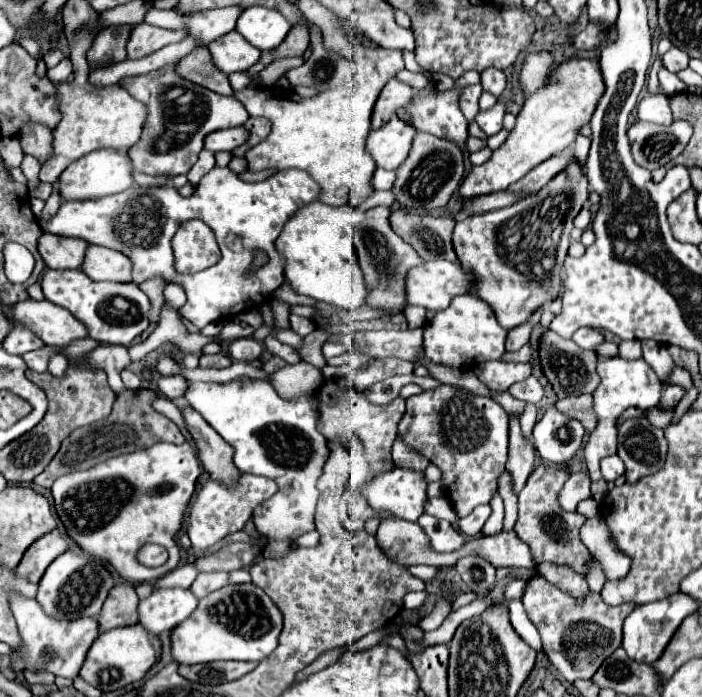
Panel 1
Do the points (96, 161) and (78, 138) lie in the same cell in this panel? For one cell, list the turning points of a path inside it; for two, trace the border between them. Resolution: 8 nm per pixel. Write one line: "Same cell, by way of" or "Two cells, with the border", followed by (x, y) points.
Two cells, with the border (59, 178), (65, 171), (65, 168), (69, 167), (69, 164), (80, 160), (91, 152), (101, 151), (102, 149), (118, 149), (127, 152)

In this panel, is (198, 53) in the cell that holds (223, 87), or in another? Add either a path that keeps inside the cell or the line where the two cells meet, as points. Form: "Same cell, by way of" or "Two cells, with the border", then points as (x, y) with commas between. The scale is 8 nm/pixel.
Same cell, by way of (205, 74)

